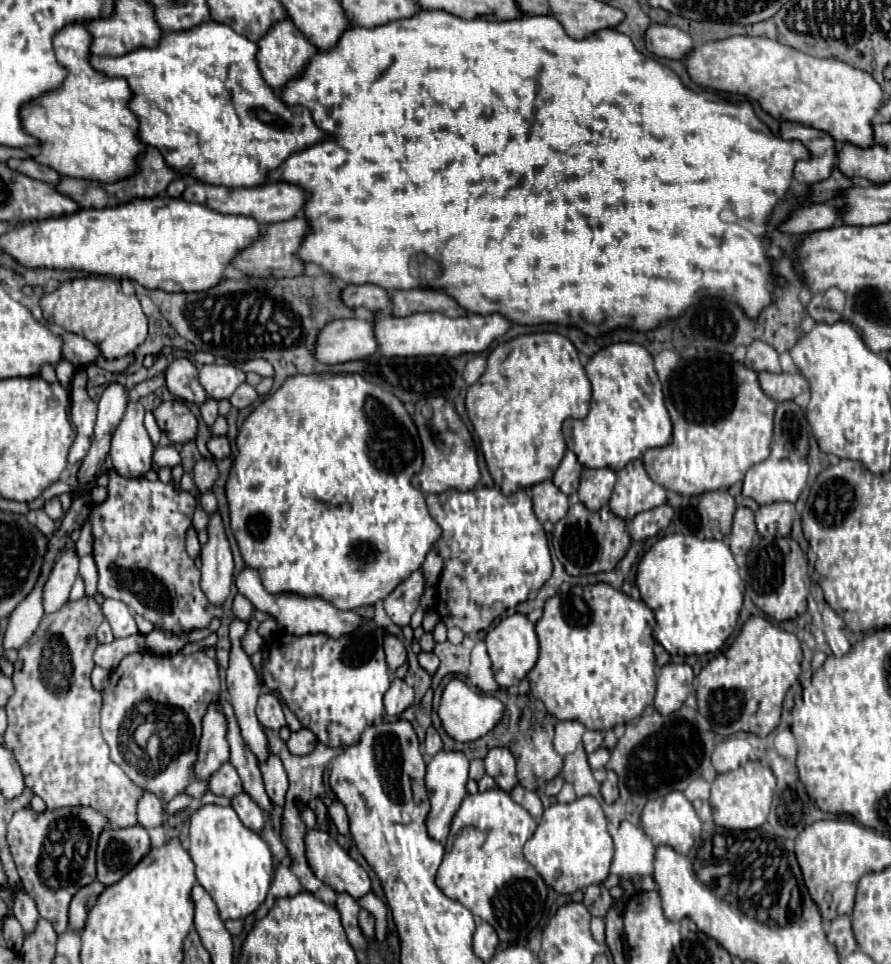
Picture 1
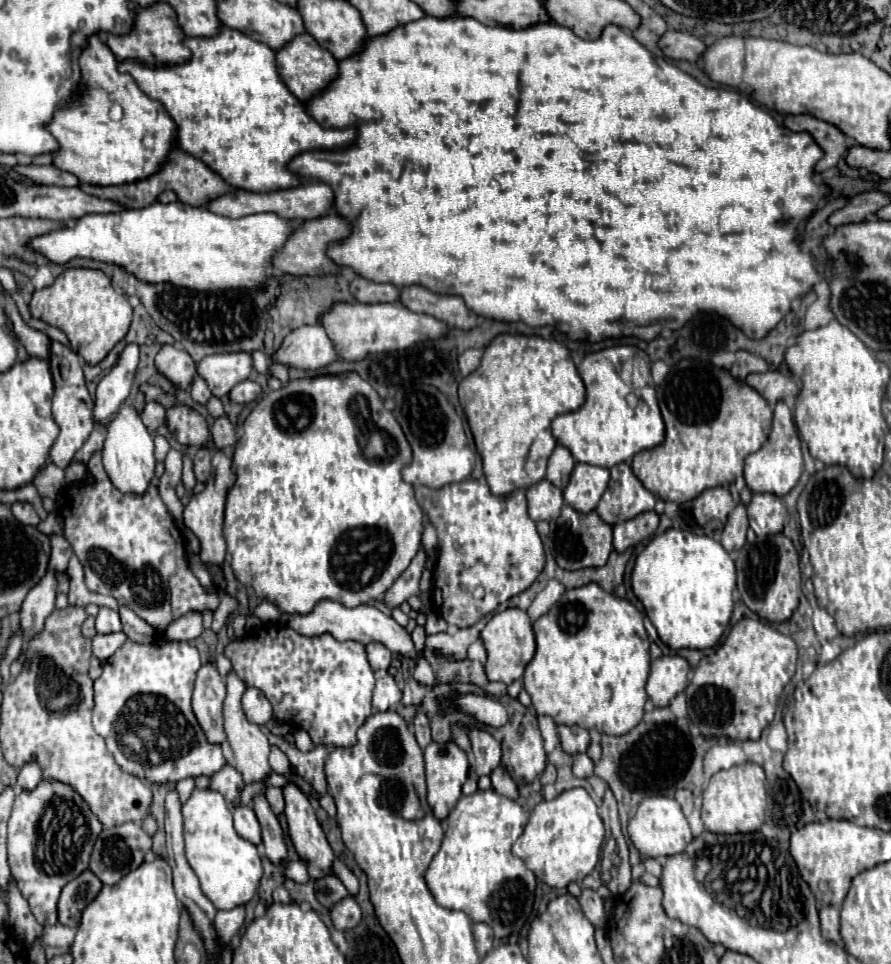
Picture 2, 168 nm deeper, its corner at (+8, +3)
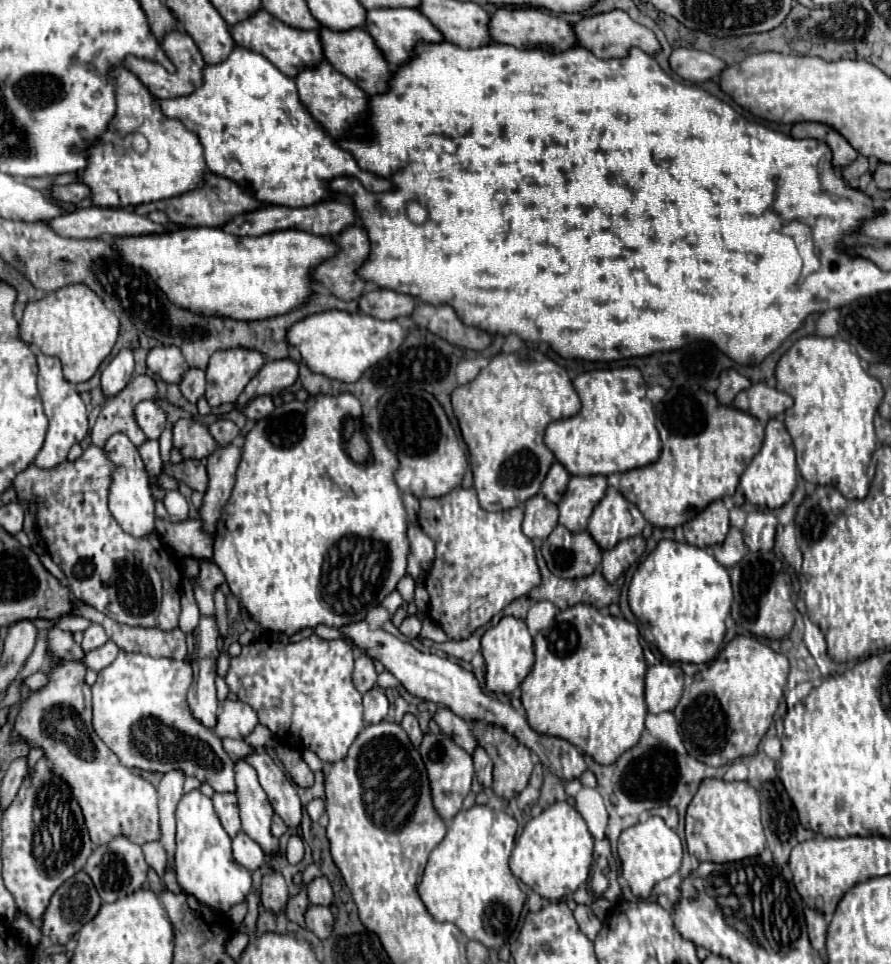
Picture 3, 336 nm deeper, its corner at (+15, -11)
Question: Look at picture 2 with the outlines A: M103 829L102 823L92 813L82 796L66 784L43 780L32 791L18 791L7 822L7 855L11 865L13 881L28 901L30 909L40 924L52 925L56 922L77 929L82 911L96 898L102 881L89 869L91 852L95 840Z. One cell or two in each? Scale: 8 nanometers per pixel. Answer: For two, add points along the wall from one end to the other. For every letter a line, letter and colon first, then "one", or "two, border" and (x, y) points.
A: two, border (88, 869), (82, 871), (60, 891), (56, 904), (57, 919), (59, 921)

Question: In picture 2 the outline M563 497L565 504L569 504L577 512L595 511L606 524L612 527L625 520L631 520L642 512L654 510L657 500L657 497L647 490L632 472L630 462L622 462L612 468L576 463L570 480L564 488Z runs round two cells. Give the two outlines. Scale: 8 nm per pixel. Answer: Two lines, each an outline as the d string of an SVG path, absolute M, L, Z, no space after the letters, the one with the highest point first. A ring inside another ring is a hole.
M582 462L576 463L563 491L565 504L569 504L581 513L595 511L609 481L609 468Z
M630 462L612 466L609 474L608 487L595 509L606 524L613 527L642 512L654 510L657 497L638 480Z

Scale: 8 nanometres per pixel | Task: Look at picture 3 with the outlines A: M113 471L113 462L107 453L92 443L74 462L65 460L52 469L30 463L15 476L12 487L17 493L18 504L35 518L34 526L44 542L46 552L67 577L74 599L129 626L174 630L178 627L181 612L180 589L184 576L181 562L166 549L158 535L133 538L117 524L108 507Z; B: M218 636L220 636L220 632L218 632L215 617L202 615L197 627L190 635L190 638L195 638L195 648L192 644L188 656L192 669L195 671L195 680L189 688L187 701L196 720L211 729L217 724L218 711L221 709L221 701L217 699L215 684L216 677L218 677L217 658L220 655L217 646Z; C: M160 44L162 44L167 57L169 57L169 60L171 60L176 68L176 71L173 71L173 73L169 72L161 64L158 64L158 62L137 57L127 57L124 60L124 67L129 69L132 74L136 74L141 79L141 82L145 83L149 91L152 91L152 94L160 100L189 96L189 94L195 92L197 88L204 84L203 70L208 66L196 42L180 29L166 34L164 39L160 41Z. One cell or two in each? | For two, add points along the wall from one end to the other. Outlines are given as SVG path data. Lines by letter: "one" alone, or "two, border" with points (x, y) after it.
A: one
B: one
C: one

